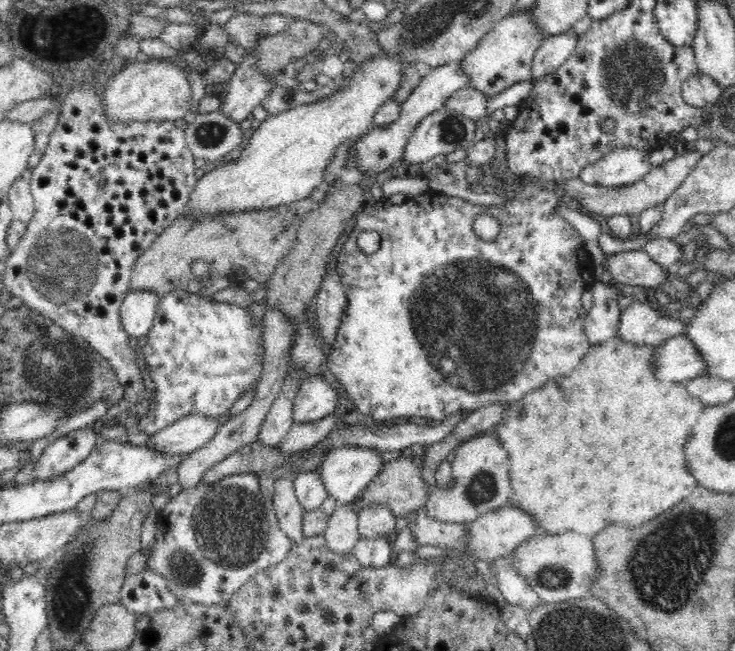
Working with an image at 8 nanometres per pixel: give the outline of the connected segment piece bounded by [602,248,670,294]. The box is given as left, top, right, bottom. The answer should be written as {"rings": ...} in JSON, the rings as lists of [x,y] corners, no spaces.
{"rings":[[[644,249],[626,250],[606,256],[602,265],[610,272],[617,286],[639,286],[647,294],[657,289],[670,274],[667,268],[656,264]]]}

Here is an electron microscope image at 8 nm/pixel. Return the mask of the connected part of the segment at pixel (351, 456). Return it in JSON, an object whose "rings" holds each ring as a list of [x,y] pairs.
{"rings":[[[340,446],[340,448],[328,451],[326,458],[317,468],[318,475],[322,479],[328,494],[338,503],[354,503],[366,490],[366,487],[383,470],[389,456],[374,448],[356,448],[356,446]]]}

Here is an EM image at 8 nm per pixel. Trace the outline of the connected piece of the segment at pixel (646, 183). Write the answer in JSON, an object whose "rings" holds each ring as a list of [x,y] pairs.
{"rings":[[[697,149],[686,150],[686,152],[680,156],[676,155],[676,158],[664,162],[658,166],[651,166],[648,174],[644,175],[644,178],[640,178],[638,182],[630,184],[630,186],[622,187],[610,187],[600,185],[589,185],[582,182],[580,177],[573,179],[562,180],[556,184],[559,192],[568,192],[570,194],[567,198],[576,200],[578,204],[582,205],[582,211],[589,214],[596,214],[596,216],[608,217],[615,214],[628,214],[635,218],[643,211],[656,204],[665,203],[668,200],[668,196],[684,182],[684,179],[692,172],[692,169],[698,164],[701,159],[701,153]]]}

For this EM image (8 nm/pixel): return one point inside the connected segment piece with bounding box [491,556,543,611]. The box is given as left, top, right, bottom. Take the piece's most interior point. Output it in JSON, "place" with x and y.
{"place":[515,589]}

